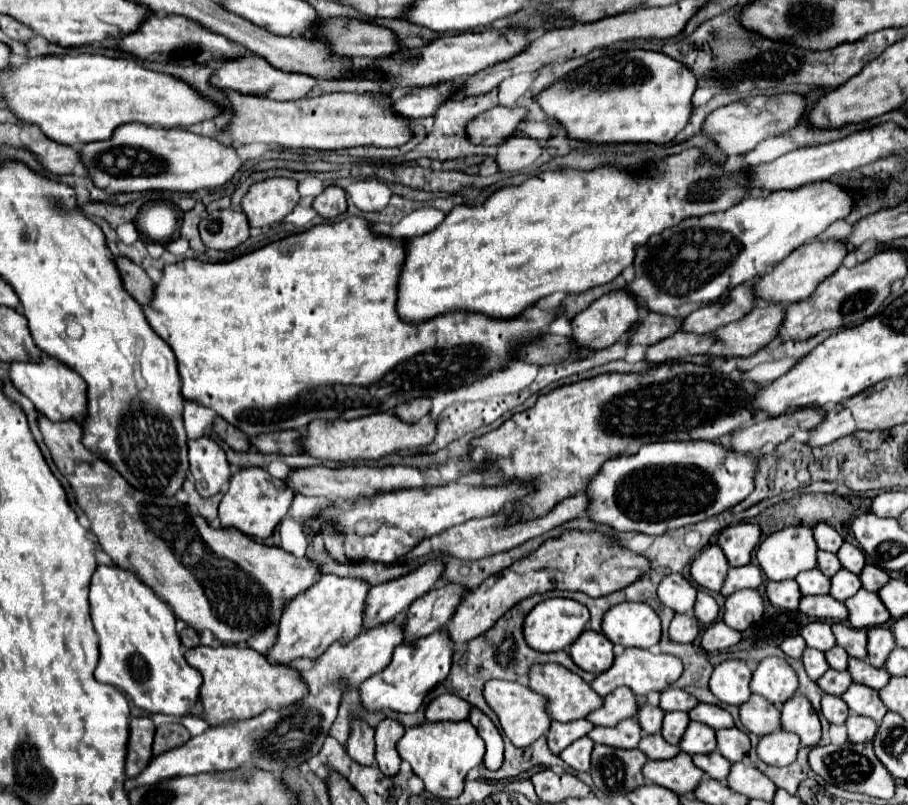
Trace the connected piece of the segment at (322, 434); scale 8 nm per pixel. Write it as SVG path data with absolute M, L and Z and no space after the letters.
M370 414L368 418L356 418L352 422L310 422L306 432L300 436L302 452L312 458L328 462L348 462L348 460L380 460L386 454L400 450L422 448L430 444L436 436L436 418L430 416L426 424L406 424L394 414Z

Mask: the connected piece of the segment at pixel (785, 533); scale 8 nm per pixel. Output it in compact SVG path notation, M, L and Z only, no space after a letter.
M790 526L768 534L760 542L756 558L766 578L780 582L816 568L816 552L812 528Z

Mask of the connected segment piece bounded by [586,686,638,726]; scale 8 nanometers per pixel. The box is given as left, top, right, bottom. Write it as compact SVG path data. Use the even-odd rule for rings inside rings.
M626 686L616 688L612 694L604 696L604 704L586 716L594 726L616 726L624 718L634 718L638 712L636 696Z

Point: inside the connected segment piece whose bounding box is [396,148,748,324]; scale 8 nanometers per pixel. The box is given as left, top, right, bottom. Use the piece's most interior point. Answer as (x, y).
(566, 231)

